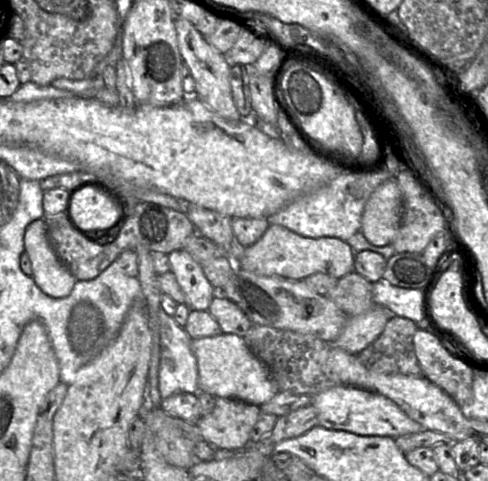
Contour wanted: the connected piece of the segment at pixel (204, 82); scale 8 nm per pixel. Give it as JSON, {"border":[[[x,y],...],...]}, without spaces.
{"border":[[[175,17],[174,26],[183,63],[190,69],[195,81],[197,98],[220,117],[231,122],[239,122],[242,117],[232,97],[231,67],[226,62],[224,55],[208,43],[206,38],[190,21],[182,17]]]}

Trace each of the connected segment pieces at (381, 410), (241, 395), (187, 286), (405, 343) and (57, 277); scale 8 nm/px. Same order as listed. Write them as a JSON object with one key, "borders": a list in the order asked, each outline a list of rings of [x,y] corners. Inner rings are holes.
{"borders":[[[[335,386],[313,396],[311,405],[318,410],[319,426],[344,430],[362,436],[396,438],[417,433],[424,428],[411,419],[395,402],[370,390],[351,386]]],[[[233,334],[192,339],[198,366],[199,392],[216,398],[230,398],[261,406],[280,392],[266,365],[251,351],[243,338]]],[[[184,249],[168,254],[170,271],[174,274],[190,310],[208,310],[218,293],[208,281],[202,266]]],[[[392,316],[380,336],[358,353],[359,361],[377,373],[422,377],[413,341],[417,330],[412,320]]],[[[44,219],[32,222],[26,229],[25,252],[28,254],[37,287],[52,298],[70,295],[77,279],[59,260],[53,250]]]]}

